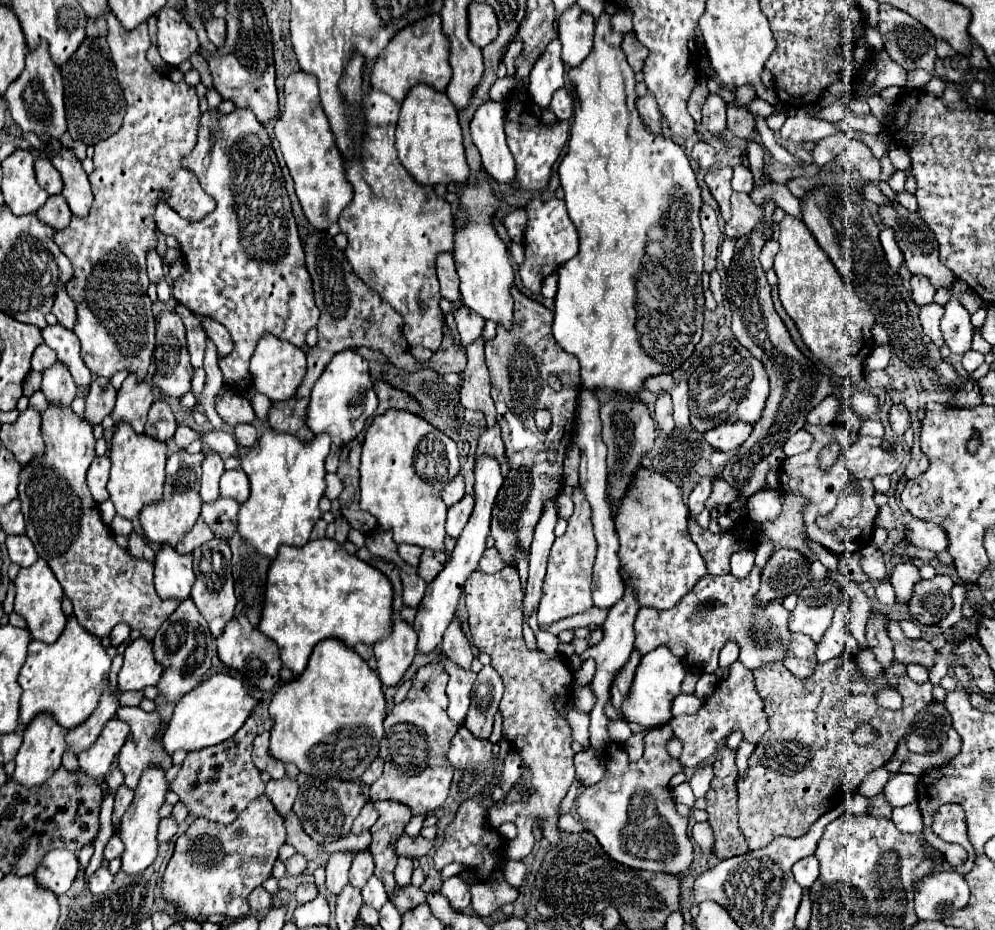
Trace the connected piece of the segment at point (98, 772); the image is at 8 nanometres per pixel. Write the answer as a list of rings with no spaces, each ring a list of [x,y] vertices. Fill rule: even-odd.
[[[112,718],[106,722],[100,738],[92,744],[92,748],[82,750],[78,754],[78,764],[80,768],[90,774],[92,778],[104,778],[104,774],[110,770],[110,764],[114,762],[116,754],[120,752],[120,748],[124,746],[128,736],[128,726],[118,720]]]

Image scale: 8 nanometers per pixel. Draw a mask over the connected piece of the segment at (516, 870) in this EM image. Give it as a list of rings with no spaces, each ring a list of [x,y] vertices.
[[[512,860],[506,862],[504,876],[506,876],[506,880],[508,880],[514,888],[520,888],[520,886],[522,886],[522,882],[524,882],[524,874],[526,874],[526,868],[524,868],[522,862],[512,862]]]

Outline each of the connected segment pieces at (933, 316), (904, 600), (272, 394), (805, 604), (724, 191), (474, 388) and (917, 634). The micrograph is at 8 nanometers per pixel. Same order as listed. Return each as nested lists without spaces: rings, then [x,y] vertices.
[[[935,303],[921,307],[919,313],[924,334],[926,334],[938,348],[944,346],[942,332],[940,332],[940,318],[942,318],[942,314],[944,314],[944,308],[942,308],[942,306],[936,306]]]
[[[898,564],[890,576],[890,582],[896,590],[896,598],[902,606],[908,604],[910,596],[912,596],[912,590],[914,590],[914,584],[920,582],[920,572],[914,564]]]
[[[264,334],[264,338],[260,338],[250,358],[250,374],[252,386],[258,392],[262,392],[270,400],[288,400],[292,398],[292,394],[296,392],[306,374],[306,354],[302,348],[292,346],[290,342],[284,342],[272,334]]]
[[[814,584],[798,594],[798,604],[790,612],[788,628],[792,632],[802,632],[814,642],[820,642],[826,628],[832,622],[832,614],[838,606],[838,586],[836,584]]]
[[[710,168],[704,176],[706,186],[710,188],[712,196],[716,198],[718,206],[720,206],[720,214],[724,220],[730,218],[730,194],[732,194],[732,168]]]
[[[478,338],[476,342],[466,346],[468,364],[464,370],[464,384],[460,388],[460,402],[464,408],[482,410],[486,414],[488,426],[496,424],[496,410],[490,398],[490,376],[484,362],[484,340]]]
[[[903,620],[900,626],[904,635],[910,639],[919,639],[921,637],[921,626],[911,620]]]

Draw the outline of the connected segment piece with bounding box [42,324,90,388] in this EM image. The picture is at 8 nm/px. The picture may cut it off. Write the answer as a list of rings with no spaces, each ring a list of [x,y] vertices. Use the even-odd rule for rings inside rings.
[[[48,324],[46,328],[42,328],[42,338],[44,342],[56,350],[58,360],[64,362],[64,366],[70,370],[74,384],[80,388],[88,388],[90,384],[90,370],[84,366],[82,356],[80,356],[80,340],[76,338],[76,334],[68,328],[64,328],[62,324]]]

